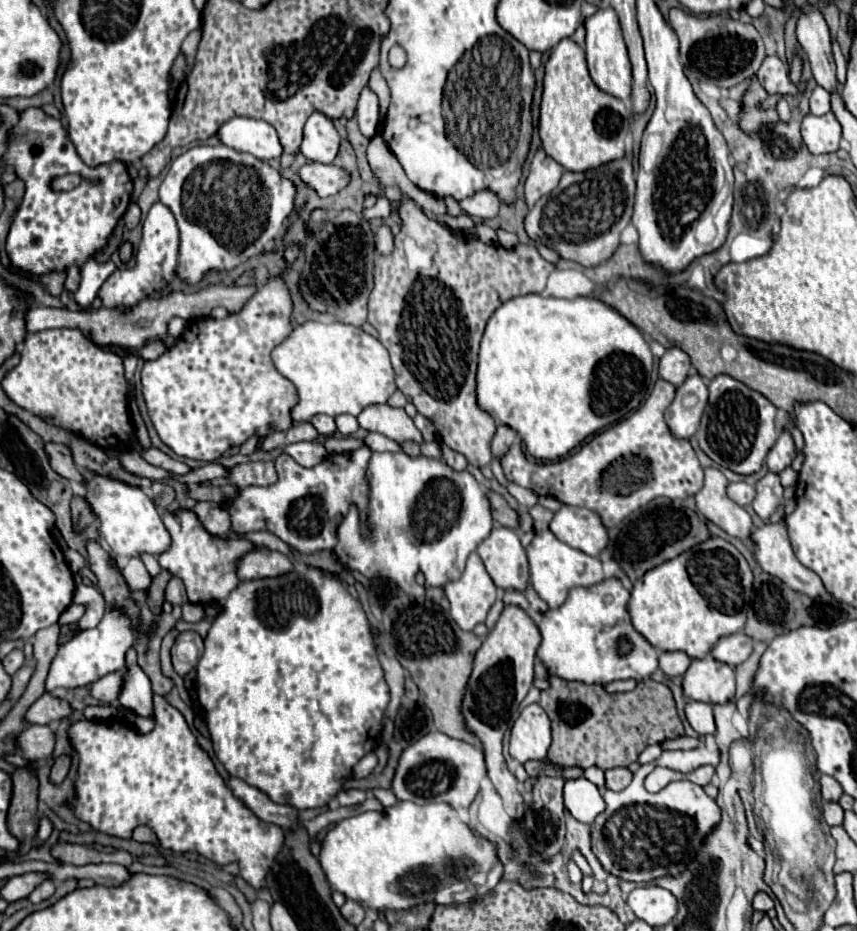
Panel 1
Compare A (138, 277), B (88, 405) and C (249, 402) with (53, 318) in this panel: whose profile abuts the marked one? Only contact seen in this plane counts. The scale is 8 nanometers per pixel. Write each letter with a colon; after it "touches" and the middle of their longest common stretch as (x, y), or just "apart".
A: touches (122, 309)
B: touches (69, 328)
C: touches (245, 304)

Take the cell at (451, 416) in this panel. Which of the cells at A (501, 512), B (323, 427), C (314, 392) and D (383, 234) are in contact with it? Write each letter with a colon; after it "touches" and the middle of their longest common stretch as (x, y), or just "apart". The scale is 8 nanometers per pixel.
A: apart
B: apart
C: touches (390, 361)
D: touches (392, 249)

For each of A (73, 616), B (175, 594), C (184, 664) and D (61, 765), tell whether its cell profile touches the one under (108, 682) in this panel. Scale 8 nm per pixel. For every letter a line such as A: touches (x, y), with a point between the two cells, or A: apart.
A: apart
B: apart
C: apart
D: apart

